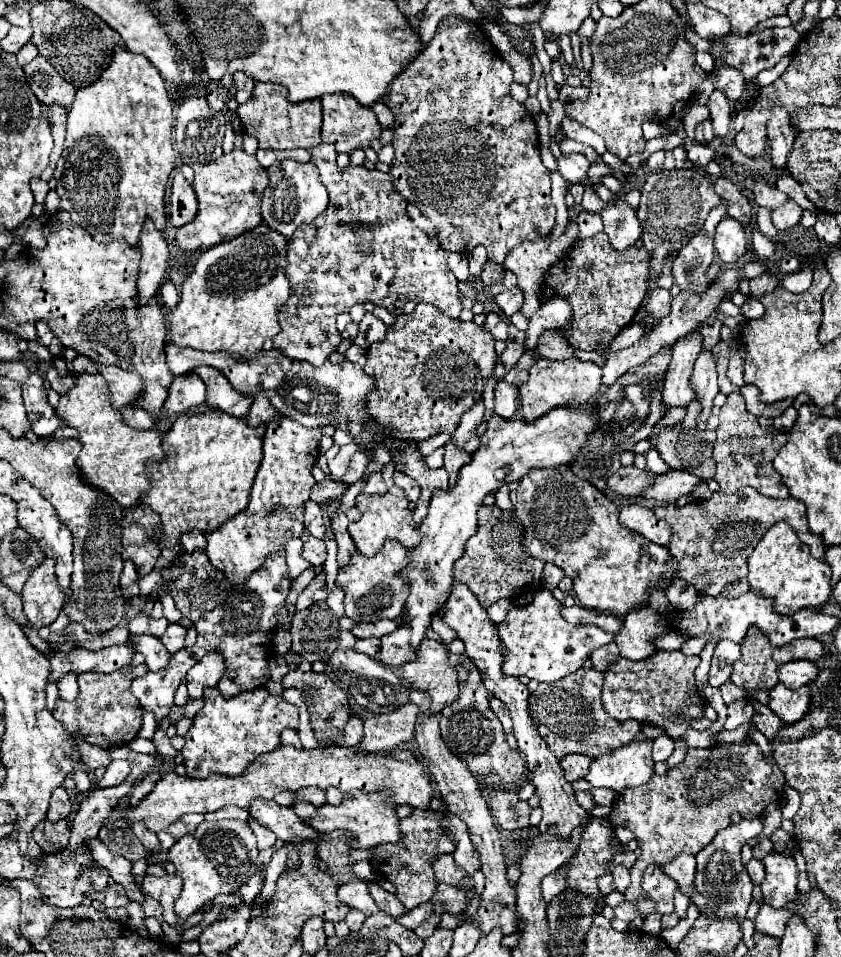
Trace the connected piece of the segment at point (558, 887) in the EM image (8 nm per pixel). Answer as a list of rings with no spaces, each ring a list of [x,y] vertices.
[[[570,863],[560,865],[554,874],[546,876],[542,880],[541,891],[544,901],[550,901],[554,895],[559,895],[562,889],[566,889],[566,873],[568,873],[568,865],[570,865]]]

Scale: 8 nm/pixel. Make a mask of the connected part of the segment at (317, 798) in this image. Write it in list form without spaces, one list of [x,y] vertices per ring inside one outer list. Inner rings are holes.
[[[306,787],[306,789],[300,789],[300,791],[296,791],[296,795],[294,795],[294,801],[298,801],[298,799],[304,799],[304,801],[308,801],[308,803],[316,805],[316,807],[322,807],[322,805],[326,803],[324,791],[322,791],[322,789],[318,789],[318,787]]]

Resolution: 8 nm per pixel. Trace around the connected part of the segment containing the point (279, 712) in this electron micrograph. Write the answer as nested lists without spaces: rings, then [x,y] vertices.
[[[206,687],[204,691],[204,707],[194,717],[194,725],[186,733],[186,745],[182,749],[186,773],[194,779],[204,779],[210,773],[220,775],[240,775],[256,757],[262,753],[274,751],[280,745],[280,733],[288,727],[298,729],[298,707],[284,701],[282,695],[270,693],[266,687],[258,687],[252,691],[242,691],[236,697],[222,697],[218,687]]]

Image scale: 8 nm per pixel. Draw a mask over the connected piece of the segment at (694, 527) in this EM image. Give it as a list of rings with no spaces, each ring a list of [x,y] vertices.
[[[744,487],[732,495],[724,495],[722,491],[718,493],[712,493],[710,499],[706,501],[694,501],[694,503],[688,503],[680,509],[676,509],[674,505],[660,505],[654,509],[654,515],[664,519],[670,527],[672,527],[672,539],[670,539],[670,551],[672,555],[680,561],[680,571],[678,571],[678,577],[686,579],[688,583],[692,583],[696,587],[698,593],[702,595],[720,595],[720,591],[728,585],[728,583],[734,583],[742,577],[748,575],[748,567],[746,567],[746,559],[748,555],[754,551],[754,547],[758,545],[758,539],[776,523],[776,521],[786,521],[798,535],[800,541],[804,541],[812,555],[816,559],[824,559],[824,543],[820,541],[818,543],[818,535],[808,531],[808,521],[806,521],[806,505],[796,501],[796,499],[770,499],[770,497],[764,497],[760,495],[756,489],[752,487]]]

